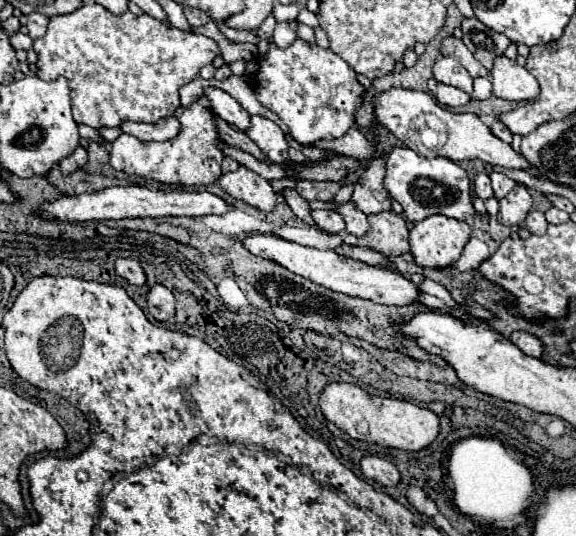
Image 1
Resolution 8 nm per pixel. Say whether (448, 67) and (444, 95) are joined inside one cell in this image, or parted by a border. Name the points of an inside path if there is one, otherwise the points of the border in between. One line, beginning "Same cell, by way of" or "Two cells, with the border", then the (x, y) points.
Two cells, with the border (438, 83), (448, 84), (449, 86), (455, 86), (455, 88), (460, 88), (461, 90), (463, 90), (463, 92), (469, 93), (471, 95)

